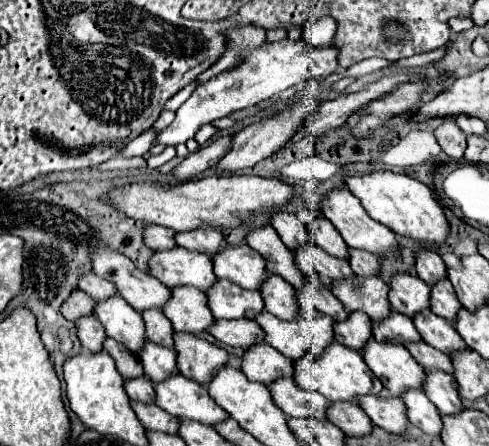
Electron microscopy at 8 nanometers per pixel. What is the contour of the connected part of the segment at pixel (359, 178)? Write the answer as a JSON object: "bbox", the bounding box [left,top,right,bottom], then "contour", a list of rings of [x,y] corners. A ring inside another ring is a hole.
{"bbox":[344,171,450,243],"contour":[[[368,171],[364,175],[344,175],[348,189],[360,199],[366,207],[366,213],[382,225],[388,225],[394,233],[422,241],[422,243],[444,243],[446,235],[450,233],[448,221],[444,211],[440,209],[438,201],[432,197],[432,191],[402,173],[392,171]]]}

